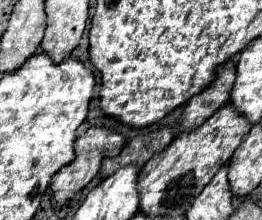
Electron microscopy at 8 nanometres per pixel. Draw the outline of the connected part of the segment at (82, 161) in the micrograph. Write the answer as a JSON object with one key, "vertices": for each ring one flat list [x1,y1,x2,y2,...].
{"vertices":[[90,126,78,140,76,140,76,158,68,164,62,166,54,176,52,176,52,194,60,204,66,204,80,188,84,188,100,170,100,162,104,156,116,156,120,154,122,146,124,146,124,136,112,128,106,126]]}

